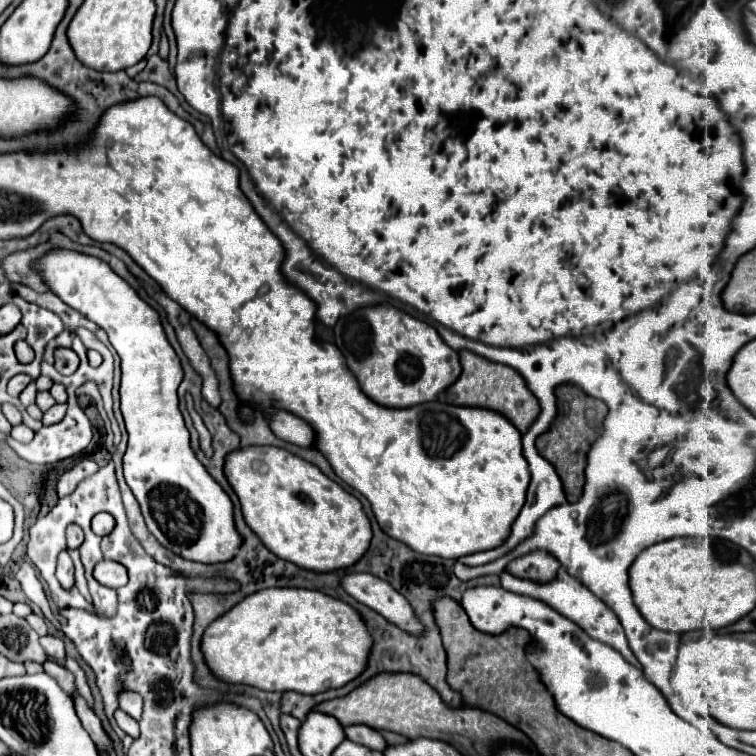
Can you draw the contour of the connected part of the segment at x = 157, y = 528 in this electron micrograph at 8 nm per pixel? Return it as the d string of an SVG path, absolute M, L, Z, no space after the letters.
M52 250L36 262L36 268L62 302L106 330L122 360L120 408L130 436L124 454L124 478L140 504L148 530L180 558L202 564L232 560L242 546L242 536L234 524L234 504L190 448L190 432L184 426L176 396L184 372L166 340L158 312L94 256Z

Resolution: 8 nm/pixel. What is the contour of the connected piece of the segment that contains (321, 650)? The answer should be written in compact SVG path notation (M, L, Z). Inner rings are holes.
M266 588L244 598L222 620L214 620L202 638L202 652L212 672L226 682L250 684L260 690L268 690L264 686L280 686L278 692L292 690L300 694L320 694L330 688L342 688L366 670L372 648L370 634L360 612L338 598L318 590Z

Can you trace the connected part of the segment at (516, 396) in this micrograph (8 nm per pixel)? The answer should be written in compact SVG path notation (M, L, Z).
M462 350L460 352L460 364L462 364L462 376L452 384L446 392L440 394L440 402L452 404L452 406L472 406L472 408L488 408L504 418L508 418L522 434L532 426L532 422L540 414L540 404L536 396L528 390L524 378L510 366L490 362L486 358L478 358L476 354Z

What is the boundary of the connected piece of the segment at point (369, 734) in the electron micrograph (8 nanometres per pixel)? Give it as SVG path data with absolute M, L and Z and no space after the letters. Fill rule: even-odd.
M366 724L348 726L346 728L346 738L354 740L358 744L364 744L366 748L372 748L372 750L386 750L388 748L388 742L384 740L384 736L378 730L366 726Z

